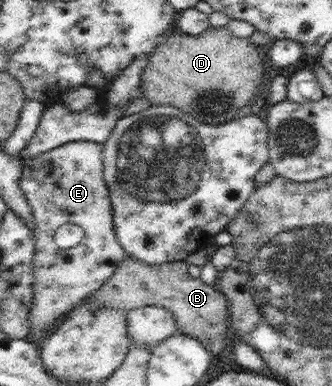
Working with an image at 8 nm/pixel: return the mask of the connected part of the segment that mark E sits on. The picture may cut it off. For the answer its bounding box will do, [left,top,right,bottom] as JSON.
[20,141,128,340]

